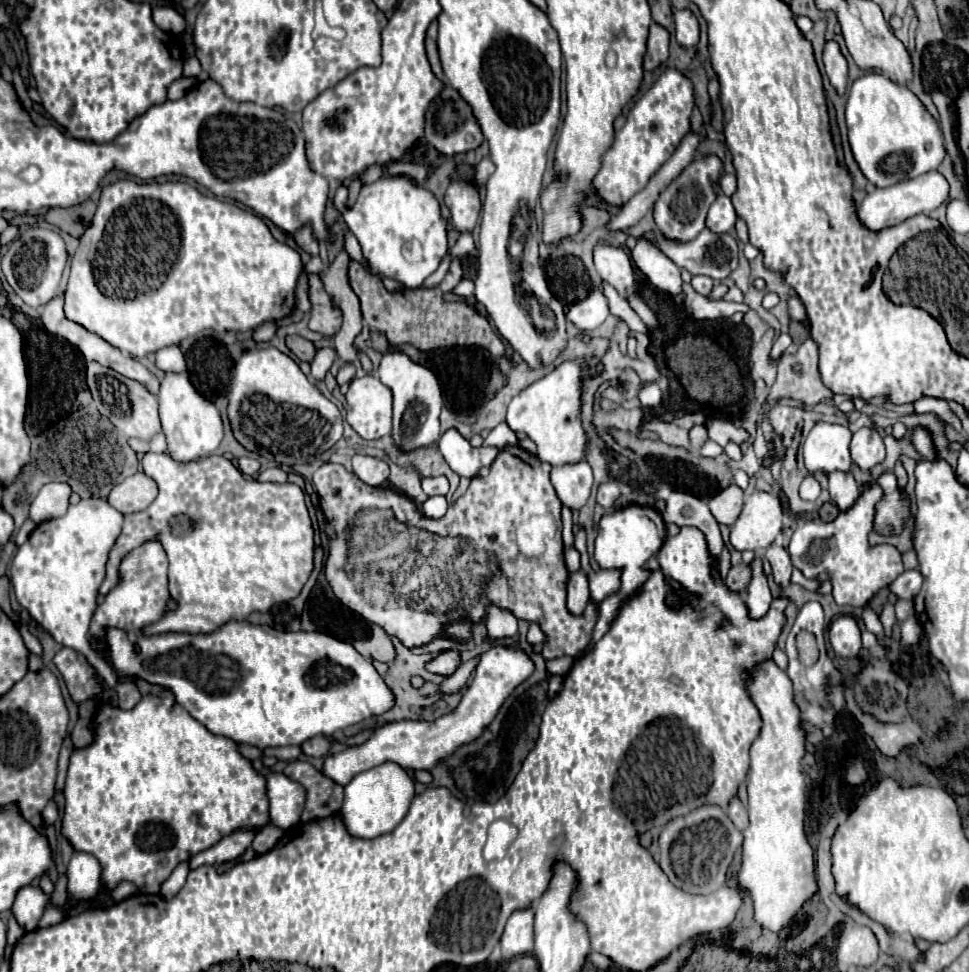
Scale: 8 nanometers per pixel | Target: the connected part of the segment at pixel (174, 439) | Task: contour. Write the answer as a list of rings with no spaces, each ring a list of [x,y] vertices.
[[[166,373],[160,385],[160,421],[162,429],[168,439],[168,451],[176,461],[194,461],[198,457],[210,455],[218,449],[222,437],[224,437],[224,427],[222,427],[222,417],[218,407],[200,395],[190,381],[188,373]]]

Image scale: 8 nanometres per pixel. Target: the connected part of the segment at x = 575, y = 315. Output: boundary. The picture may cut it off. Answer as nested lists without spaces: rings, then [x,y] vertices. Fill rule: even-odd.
[[[592,291],[584,301],[570,305],[568,309],[568,321],[572,321],[580,331],[588,333],[598,329],[606,317],[610,315],[606,297],[600,291]]]

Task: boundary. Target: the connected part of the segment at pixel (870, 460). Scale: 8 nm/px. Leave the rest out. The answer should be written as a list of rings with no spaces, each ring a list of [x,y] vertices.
[[[862,427],[854,433],[850,451],[852,451],[852,461],[862,471],[872,471],[876,465],[880,465],[886,459],[882,437],[878,435],[878,431],[868,427]]]

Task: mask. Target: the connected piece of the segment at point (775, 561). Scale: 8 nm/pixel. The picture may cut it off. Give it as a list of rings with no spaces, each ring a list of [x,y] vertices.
[[[770,545],[766,549],[766,559],[772,565],[774,581],[780,585],[782,591],[786,591],[786,587],[790,585],[790,575],[792,575],[792,563],[790,563],[788,551],[778,547],[778,545]]]

